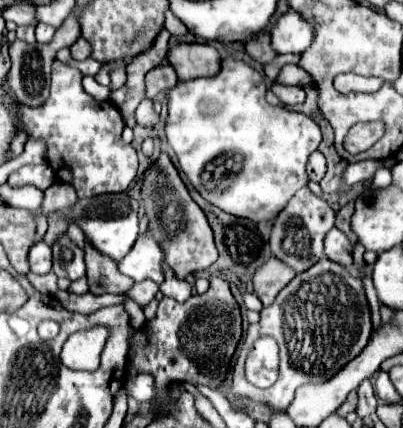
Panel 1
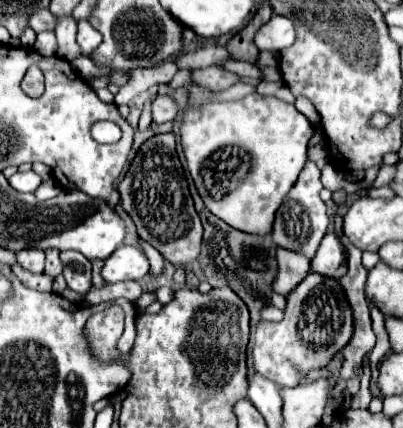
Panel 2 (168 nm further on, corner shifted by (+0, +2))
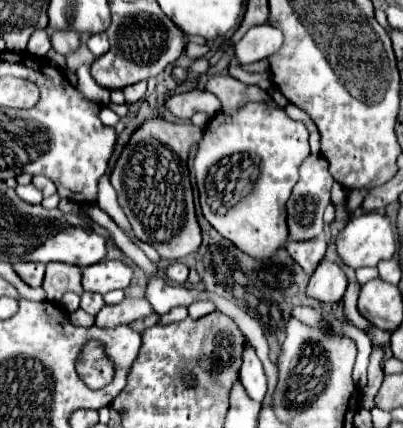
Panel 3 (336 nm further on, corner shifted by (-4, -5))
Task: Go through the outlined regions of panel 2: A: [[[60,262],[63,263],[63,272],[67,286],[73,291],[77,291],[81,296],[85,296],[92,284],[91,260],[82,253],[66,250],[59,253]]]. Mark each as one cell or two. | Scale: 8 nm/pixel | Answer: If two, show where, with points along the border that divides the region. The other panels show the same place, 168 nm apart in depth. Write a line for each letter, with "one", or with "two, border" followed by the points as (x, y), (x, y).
A: one

